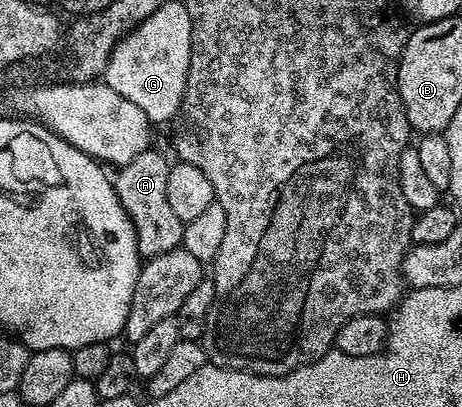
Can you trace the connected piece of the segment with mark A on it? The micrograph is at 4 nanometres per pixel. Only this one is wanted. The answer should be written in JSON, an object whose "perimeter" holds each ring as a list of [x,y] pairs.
{"perimeter":[[[151,148],[140,152],[127,166],[121,167],[113,179],[114,190],[122,201],[127,217],[134,225],[138,237],[138,252],[143,259],[155,258],[169,250],[176,250],[182,244],[183,222],[180,216],[172,212],[168,205],[168,172],[171,163],[166,162],[162,154],[157,154],[157,149]]]}

